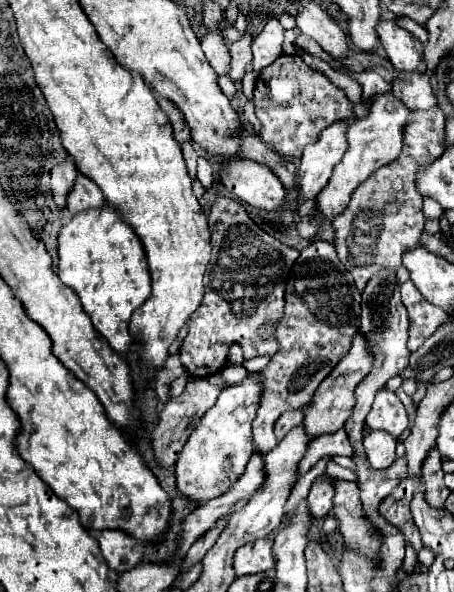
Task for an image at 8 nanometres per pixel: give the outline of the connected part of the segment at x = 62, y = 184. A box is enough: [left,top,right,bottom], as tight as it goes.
[50,160,78,210]

